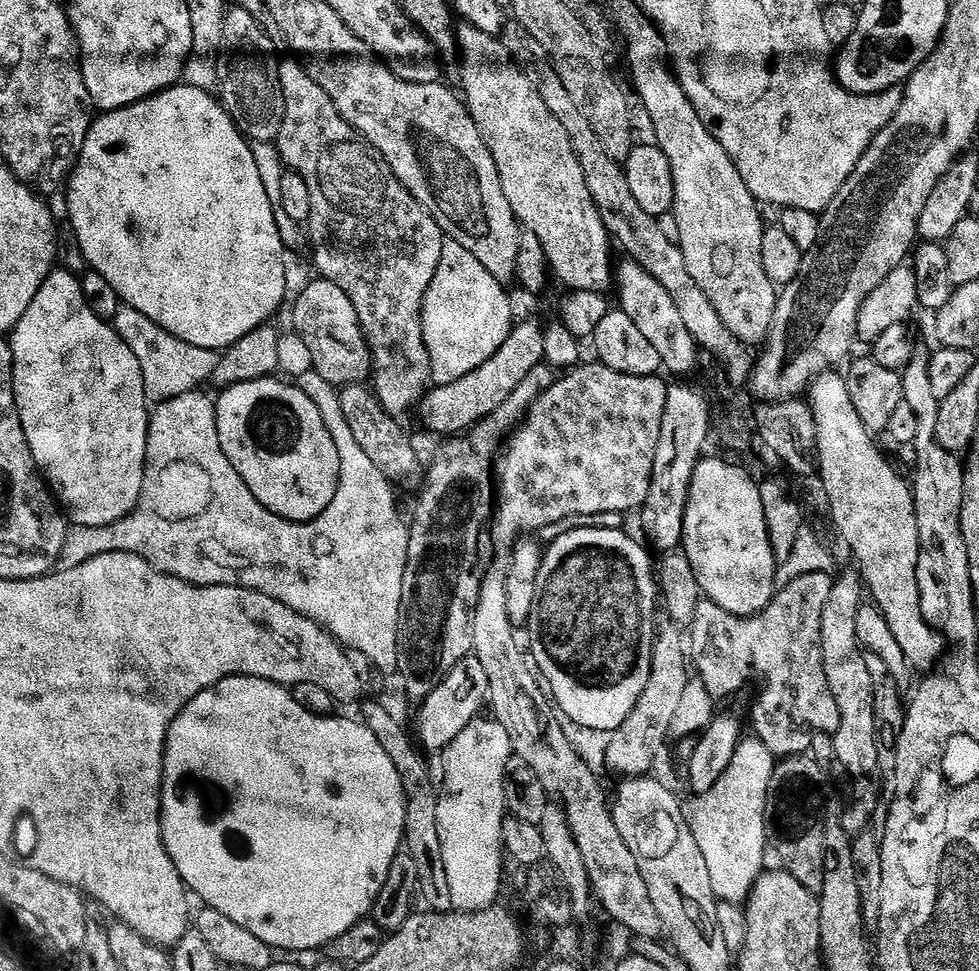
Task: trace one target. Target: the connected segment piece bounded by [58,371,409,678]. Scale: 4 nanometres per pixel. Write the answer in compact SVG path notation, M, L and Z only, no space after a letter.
M311 371L306 374L302 374L298 380L298 386L306 394L306 398L310 398L310 402L314 402L314 406L318 406L318 414L322 414L322 422L326 422L326 430L330 430L330 438L334 438L334 446L338 446L338 458L340 459L340 481L338 482L338 490L334 494L334 502L330 502L330 506L326 506L326 510L318 517L313 520L307 520L304 524L291 524L289 520L283 520L278 518L270 510L266 510L266 506L262 506L258 502L258 498L254 498L254 494L250 494L250 490L246 486L246 482L242 482L242 478L234 466L230 466L230 462L226 458L226 454L222 454L222 448L218 442L218 428L216 426L216 409L214 407L213 397L210 395L203 396L205 393L203 391L197 390L195 392L187 392L182 394L178 398L173 400L168 400L165 404L157 404L151 409L150 412L150 423L148 425L148 449L146 450L146 462L144 463L144 481L142 482L142 494L138 498L138 506L128 515L126 518L122 518L118 522L114 522L110 526L102 526L101 528L77 528L73 527L68 533L66 542L64 543L64 551L60 553L58 557L59 567L61 569L73 568L74 566L82 566L82 562L90 562L90 558L98 558L98 554L114 554L115 552L121 552L122 554L138 554L146 562L150 562L152 568L157 568L159 572L165 572L168 576L173 576L179 580L184 580L187 584L196 584L199 588L209 588L210 586L234 586L235 588L249 588L252 592L261 592L266 594L270 598L274 598L278 602L282 602L282 606L286 606L290 610L297 612L299 616L305 616L307 620L313 620L314 623L319 624L323 631L328 632L335 640L339 640L341 645L345 649L351 650L353 652L361 652L366 654L366 658L370 658L370 662L375 666L376 671L380 673L381 676L385 678L395 677L398 673L398 610L400 609L400 603L402 602L402 578L406 574L406 562L408 561L408 530L409 525L404 524L400 521L400 514L396 510L396 496L392 493L392 486L394 487L393 481L388 479L382 474L381 470L378 470L377 466L374 466L374 463L370 462L368 455L365 455L365 451L358 446L357 442L354 440L354 436L350 431L350 426L342 414L342 406L339 404L339 393L337 385L326 382L322 378L322 374Z

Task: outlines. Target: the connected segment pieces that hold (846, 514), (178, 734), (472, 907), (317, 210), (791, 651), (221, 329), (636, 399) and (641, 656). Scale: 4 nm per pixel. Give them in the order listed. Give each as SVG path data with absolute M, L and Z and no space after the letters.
M836 370L823 372L812 383L810 389L810 403L816 423L818 480L824 483L824 496L828 499L829 510L832 511L832 524L836 527L837 534L848 543L848 548L852 551L857 566L860 567L859 575L866 585L867 595L869 592L876 599L873 600L875 607L879 608L880 613L886 618L890 634L894 634L902 654L908 659L909 669L916 671L917 668L918 671L924 672L920 674L928 674L941 663L946 652L946 641L935 628L925 622L920 609L916 577L920 539L912 490L909 481L903 480L896 473L895 466L872 445L873 437L862 422L862 418L858 418L854 402L850 402L848 381L838 373Z
M231 676L191 700L178 718L174 718L168 731L164 747L164 788L160 792L160 825L166 854L170 854L184 887L195 899L197 896L201 900L199 903L203 907L226 914L230 922L242 926L242 930L250 930L254 938L262 938L262 942L277 953L324 950L342 938L346 930L375 909L378 894L390 874L390 866L402 851L406 802L398 769L368 727L359 719L347 720L340 715L315 716L302 710L285 685L253 676Z
M477 718L474 722L470 722L470 726L466 726L466 730L462 730L462 734L458 734L458 738L454 738L454 742L450 742L450 746L444 749L442 753L442 759L444 759L444 784L442 780L442 795L436 801L436 825L438 826L438 842L442 846L442 866L446 866L446 883L450 886L450 902L453 909L458 912L481 912L493 907L499 901L496 899L500 896L500 875L504 872L504 864L506 865L502 826L506 819L508 799L504 793L504 781L508 778L508 762L513 759L514 753L510 742L510 734L506 734L504 727L495 718L484 719Z
M288 58L292 60L279 61L278 64L278 83L280 85L280 95L284 97L284 121L280 127L278 137L278 151L280 159L293 173L301 176L302 181L306 184L306 189L310 194L310 214L306 223L306 236L312 239L312 260L316 263L316 268L321 277L330 282L334 282L334 286L338 286L346 294L346 298L350 300L354 306L354 310L360 319L360 328L364 331L368 342L368 349L372 351L372 374L370 377L370 388L377 398L377 402L381 404L386 415L395 418L403 418L417 411L420 407L420 401L424 399L424 393L429 391L430 381L432 378L432 367L430 366L430 354L428 347L424 341L424 295L428 293L430 282L434 278L434 274L438 270L438 262L442 258L442 246L446 239L444 231L440 229L434 222L434 218L430 213L415 200L411 194L402 186L402 182L398 182L388 165L380 159L379 156L373 154L368 145L363 143L356 132L353 131L344 119L338 114L336 107L333 106L332 100L324 90L310 79L305 72L301 61L296 58Z
M827 572L802 574L802 578L794 578L790 586L779 589L773 595L772 602L757 616L735 616L707 598L702 598L694 610L690 625L690 660L695 675L713 698L732 696L742 691L751 680L764 683L760 688L760 697L752 704L752 728L773 757L787 758L807 753L817 732L833 734L839 728L837 703L834 702L823 670L819 634L822 606L826 606L826 598L830 598L833 583L833 577Z
M173 86L167 88L164 92L158 92L155 96L149 96L147 100L140 100L136 104L131 104L125 108L119 108L113 112L105 112L97 115L91 121L88 133L84 139L84 144L80 147L78 159L70 173L70 179L67 181L68 188L68 220L67 223L73 230L73 234L81 247L84 255L84 263L91 271L98 273L102 278L106 278L106 282L110 282L110 286L114 286L114 290L120 295L121 301L127 307L138 310L142 314L146 314L146 318L150 318L150 322L154 322L158 326L162 326L162 330L166 330L170 334L174 334L174 338L182 338L182 342L186 342L190 346L200 346L202 348L211 348L213 350L227 350L232 345L237 344L242 338L246 338L254 330L265 327L269 323L268 320L280 307L284 304L284 295L288 292L288 272L284 269L284 252L286 253L286 245L283 238L280 237L278 230L278 222L276 221L277 209L274 207L273 197L270 190L262 182L262 174L258 170L258 162L254 162L254 154L252 153L252 144L244 139L238 129L234 126L234 122L228 116L228 111L219 102L219 99L211 91L203 88L189 88L187 86Z
M584 362L571 369L567 374L561 375L555 384L550 385L534 401L532 407L528 409L528 415L521 420L519 428L507 437L506 443L494 464L494 515L490 531L492 543L497 553L504 551L507 553L525 534L539 533L540 529L550 526L554 522L562 522L566 518L610 514L611 512L629 514L628 512L635 513L644 507L646 494L650 494L650 478L654 474L654 450L658 448L658 433L662 428L662 410L666 410L668 384L660 379L659 375L622 374L618 370L610 370L605 364L599 362L593 362L593 364Z
M575 528L559 536L554 543L547 545L542 552L543 560L541 568L537 572L536 597L533 600L530 618L526 625L528 644L532 647L531 663L534 665L535 671L542 677L555 707L561 713L564 711L578 727L589 728L592 732L604 732L603 734L611 734L618 726L622 726L622 722L626 722L630 710L634 710L638 698L642 698L642 690L646 690L646 682L650 682L652 647L658 631L658 617L652 613L652 605L658 600L658 580L654 575L654 560L652 564L651 558L648 557L649 549L643 543L640 545L634 537L627 536L626 533L627 531L619 528Z

